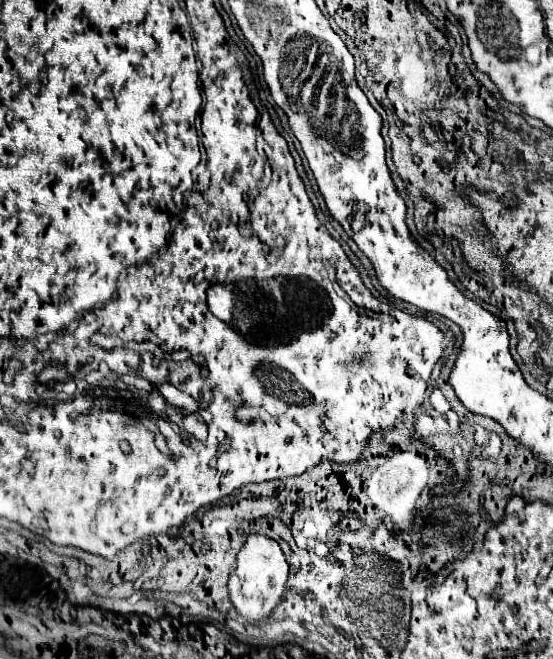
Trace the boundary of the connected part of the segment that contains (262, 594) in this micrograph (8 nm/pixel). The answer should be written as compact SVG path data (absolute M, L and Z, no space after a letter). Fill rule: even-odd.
M250 535L236 555L236 569L228 581L230 601L246 621L260 621L276 607L288 579L288 563L280 545L266 535Z

